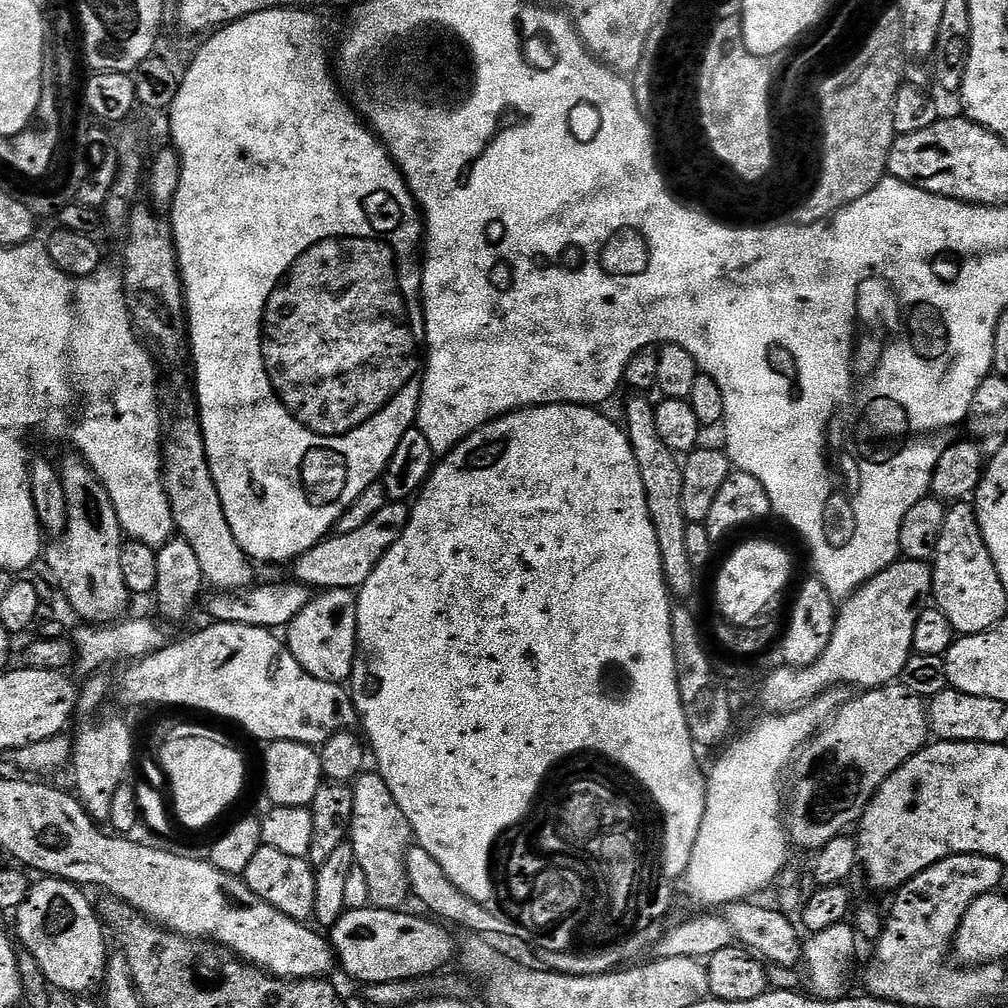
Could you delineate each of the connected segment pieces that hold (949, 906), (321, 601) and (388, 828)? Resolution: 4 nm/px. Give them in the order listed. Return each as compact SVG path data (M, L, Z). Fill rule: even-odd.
M962 854L961 856L947 856L934 866L922 870L912 879L901 884L895 893L897 902L926 902L930 908L942 908L942 914L966 914L973 902L986 893L999 889L1000 879L1006 872L1005 865L989 856L975 856Z
M324 590L287 625L286 646L298 658L302 670L314 678L331 684L343 685L352 676L352 667L358 664L358 637L356 634L357 593L352 590Z
M379 774L368 775L361 775L352 788L354 810L350 825L350 844L352 840L352 848L361 860L357 861L366 874L371 903L378 908L396 910L401 907L400 891L406 888L406 857L413 843L414 833L386 782Z

